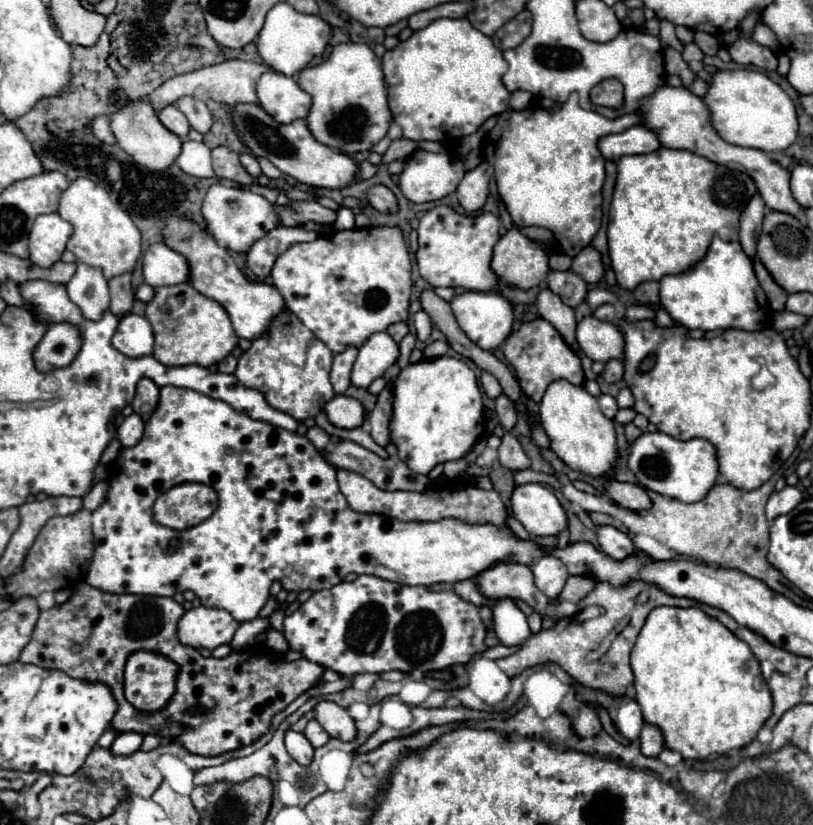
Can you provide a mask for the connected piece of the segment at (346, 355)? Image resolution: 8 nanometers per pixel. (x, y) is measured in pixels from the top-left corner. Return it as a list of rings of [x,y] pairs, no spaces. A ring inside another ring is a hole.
[[[348,347],[346,351],[334,355],[334,363],[332,363],[332,371],[330,371],[330,381],[332,381],[334,393],[340,395],[350,387],[350,371],[356,361],[356,355],[358,355],[356,347]]]

